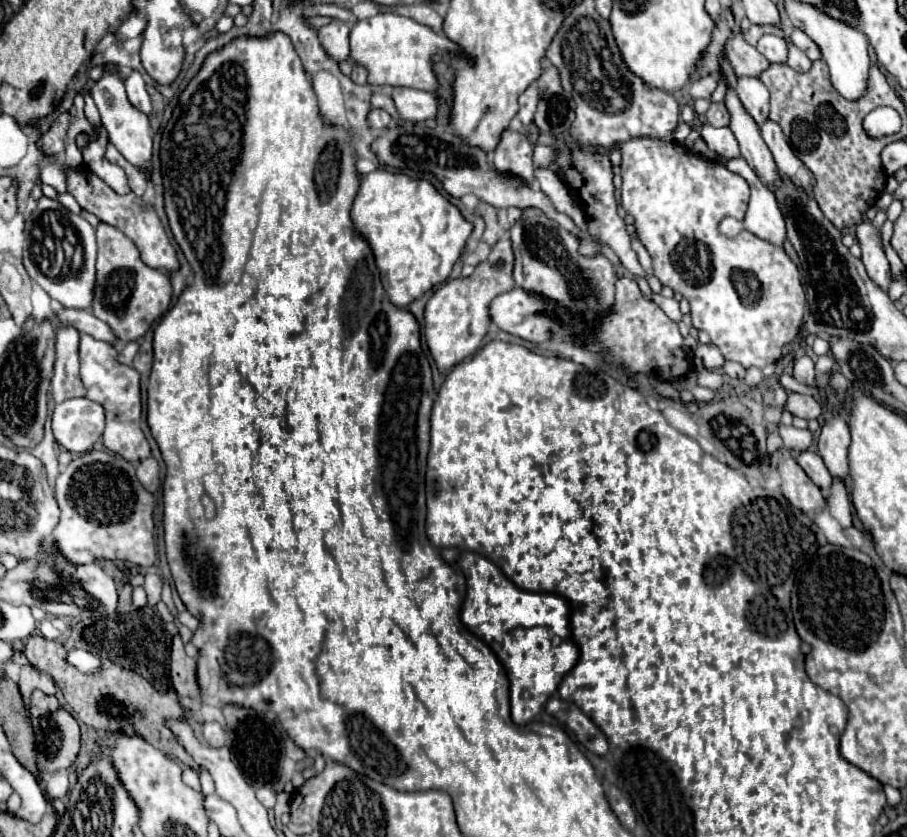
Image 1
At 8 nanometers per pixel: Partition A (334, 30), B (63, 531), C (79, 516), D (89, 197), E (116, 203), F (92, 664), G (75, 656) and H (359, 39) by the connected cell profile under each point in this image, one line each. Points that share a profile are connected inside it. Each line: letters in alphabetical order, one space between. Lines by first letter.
A
B C
D E
F G
H

